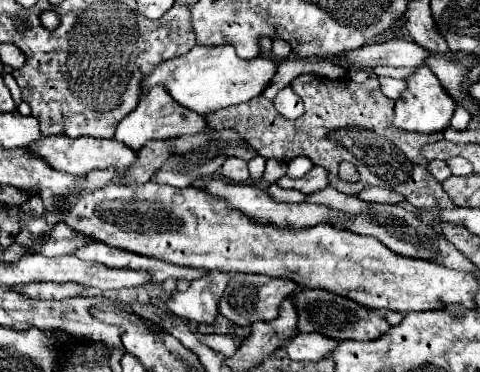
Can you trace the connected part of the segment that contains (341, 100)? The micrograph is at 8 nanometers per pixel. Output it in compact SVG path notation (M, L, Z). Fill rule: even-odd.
M310 73L296 77L292 81L292 89L302 97L306 105L306 113L294 121L280 117L272 101L262 95L236 107L214 111L206 115L206 121L214 129L238 131L264 159L290 161L298 155L310 157L314 165L326 169L330 185L346 195L358 195L362 189L368 187L388 187L404 195L408 203L416 209L442 211L458 207L444 193L442 183L428 173L428 161L420 155L420 147L426 143L440 141L442 133L420 135L402 133L400 129L394 129L394 101L380 93L376 77L366 83L354 83L348 77L332 81ZM340 161L348 161L358 169L358 183L350 185L338 179Z

